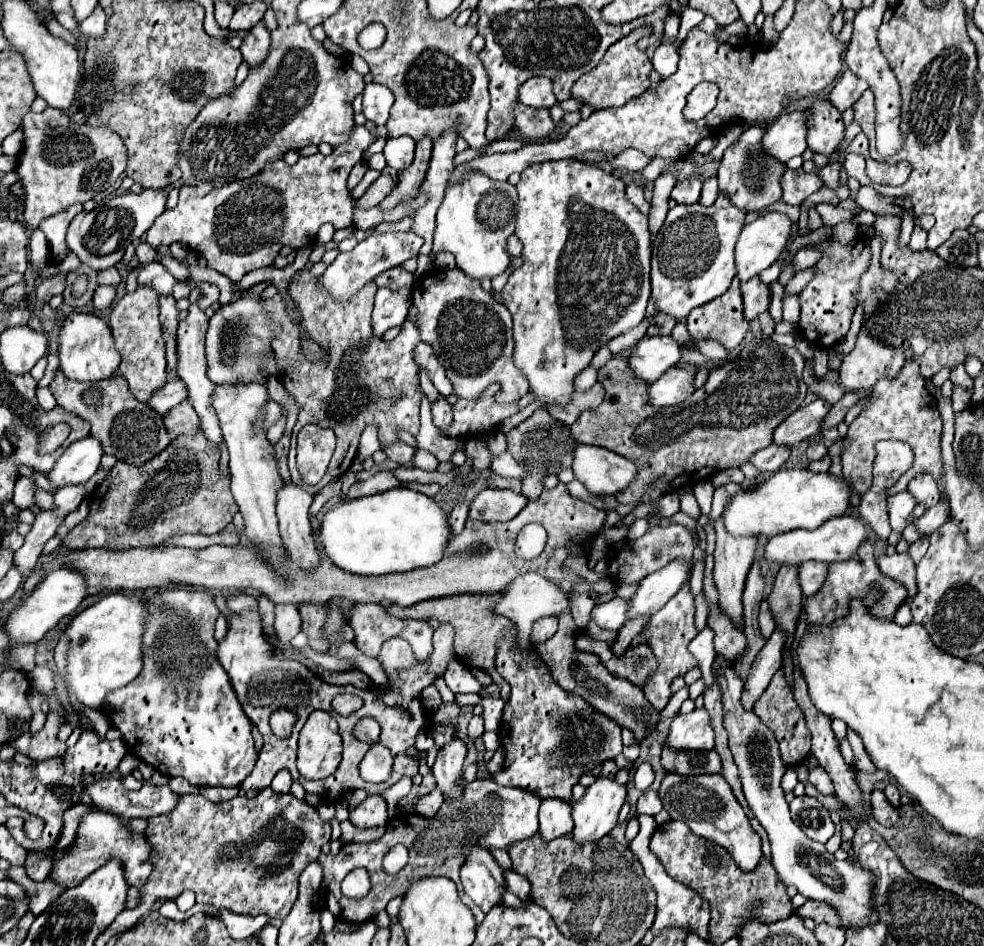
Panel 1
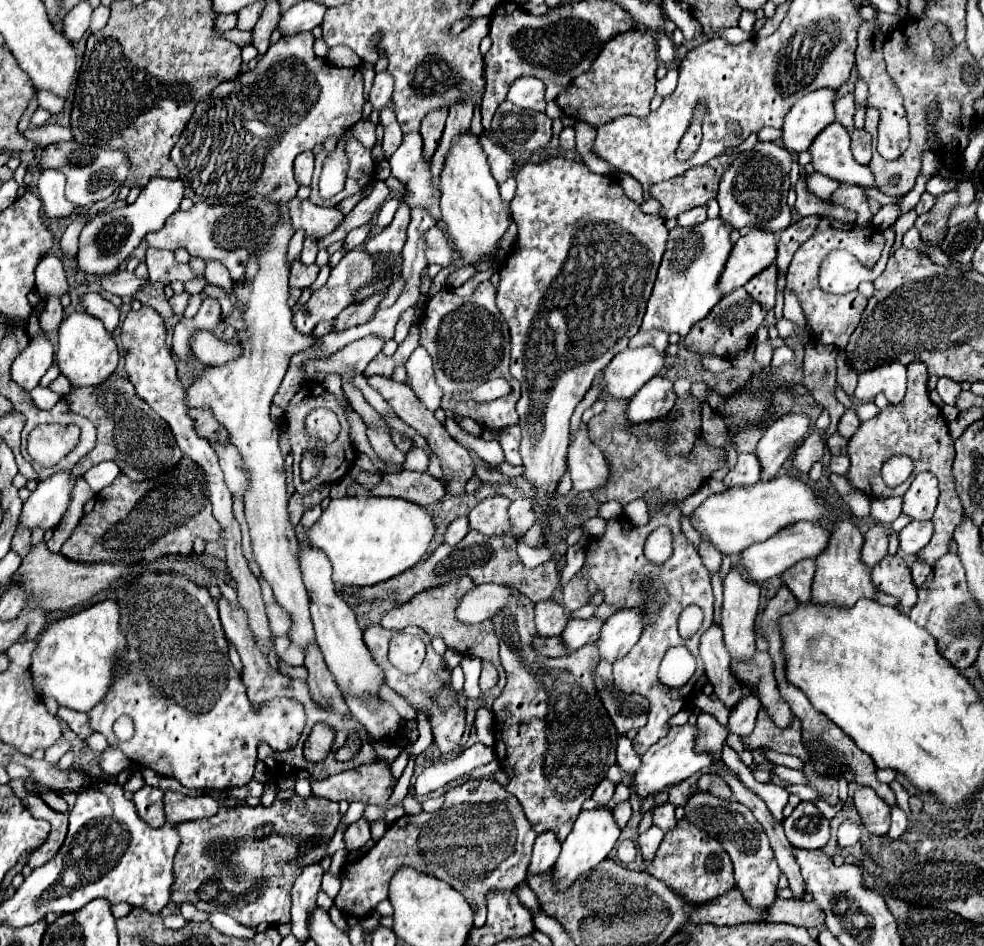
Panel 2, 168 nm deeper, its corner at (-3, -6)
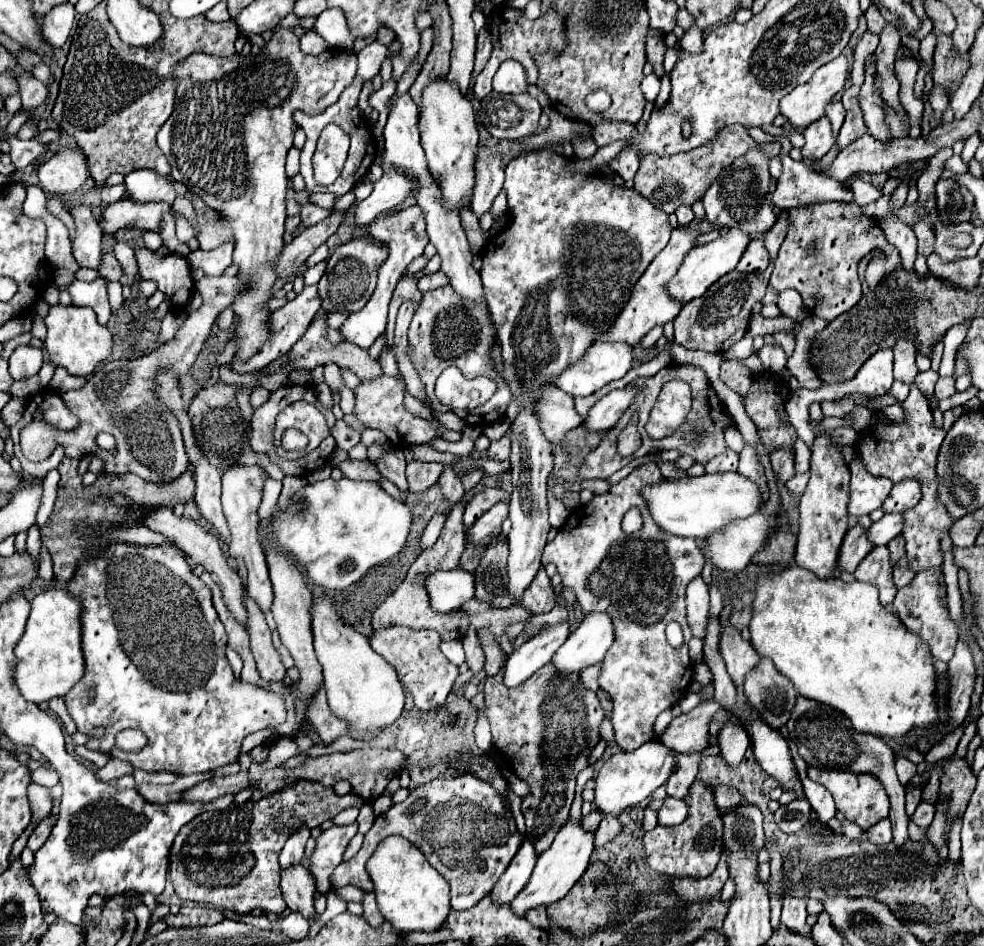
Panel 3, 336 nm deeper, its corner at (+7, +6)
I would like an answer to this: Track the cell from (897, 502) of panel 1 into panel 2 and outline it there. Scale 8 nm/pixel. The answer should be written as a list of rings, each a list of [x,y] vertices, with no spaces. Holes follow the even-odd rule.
[[[876,498],[870,506],[870,516],[874,522],[892,524],[902,514],[902,498]]]

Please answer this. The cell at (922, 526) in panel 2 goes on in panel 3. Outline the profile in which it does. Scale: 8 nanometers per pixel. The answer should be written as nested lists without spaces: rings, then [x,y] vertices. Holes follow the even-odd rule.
[[[884,514],[868,528],[868,540],[874,546],[886,546],[894,536],[902,532],[902,514]]]

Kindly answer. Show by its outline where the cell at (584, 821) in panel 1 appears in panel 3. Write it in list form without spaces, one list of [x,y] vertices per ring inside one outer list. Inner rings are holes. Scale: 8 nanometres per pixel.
[[[568,822],[566,826],[562,826],[562,830],[554,838],[552,846],[544,854],[538,856],[538,862],[534,866],[534,872],[532,872],[528,884],[510,902],[512,912],[516,916],[524,918],[526,912],[532,910],[532,908],[552,906],[554,902],[562,900],[570,892],[570,888],[578,882],[578,878],[584,874],[584,870],[588,868],[588,860],[590,860],[592,850],[594,850],[594,834],[584,832],[582,826],[580,826],[580,822],[576,822],[576,824]]]

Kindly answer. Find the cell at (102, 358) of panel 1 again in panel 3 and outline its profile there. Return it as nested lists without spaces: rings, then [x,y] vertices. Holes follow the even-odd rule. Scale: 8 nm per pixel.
[[[56,304],[50,308],[48,316],[44,318],[44,324],[48,328],[44,346],[48,350],[52,364],[66,368],[72,376],[90,376],[96,364],[104,362],[110,356],[112,334],[106,326],[98,324],[96,314],[90,308],[80,308],[72,304],[70,306]]]

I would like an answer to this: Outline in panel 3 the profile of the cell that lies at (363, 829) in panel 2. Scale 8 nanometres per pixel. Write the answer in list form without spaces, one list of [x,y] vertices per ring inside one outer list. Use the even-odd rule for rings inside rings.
[[[348,824],[348,826],[332,826],[324,830],[316,838],[314,854],[310,856],[310,874],[316,880],[316,890],[318,892],[328,892],[330,890],[330,872],[342,862],[344,848],[348,846],[350,838],[358,832],[358,824]]]

